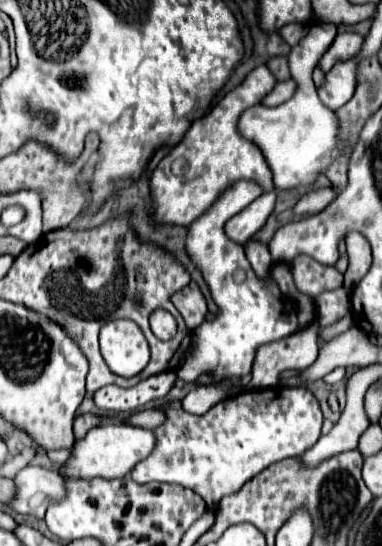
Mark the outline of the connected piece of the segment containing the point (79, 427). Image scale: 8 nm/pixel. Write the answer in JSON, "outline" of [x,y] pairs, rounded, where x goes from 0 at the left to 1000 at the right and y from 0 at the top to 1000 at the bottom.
{"outline":[[[236,756],[209,760],[209,764],[194,771],[194,804],[199,804],[199,808],[204,808],[204,804],[220,804],[220,797],[225,797],[241,782],[257,782],[262,771],[267,771],[262,764],[236,760]]]}

